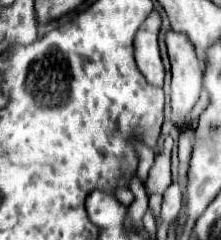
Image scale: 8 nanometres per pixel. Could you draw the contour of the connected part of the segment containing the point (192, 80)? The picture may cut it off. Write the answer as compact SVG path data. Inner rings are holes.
M169 29L165 33L165 45L171 61L171 121L181 127L187 121L193 105L201 93L203 67L195 55L195 47L185 33Z

